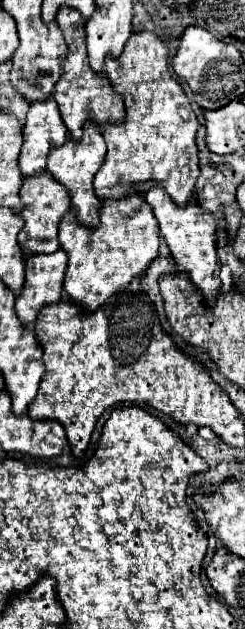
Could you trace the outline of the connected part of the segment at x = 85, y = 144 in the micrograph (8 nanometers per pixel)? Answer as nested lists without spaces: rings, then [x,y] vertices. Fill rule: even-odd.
[[[85,126],[85,134],[83,134],[81,142],[69,142],[67,140],[63,146],[53,146],[53,150],[49,152],[49,158],[47,158],[47,170],[71,194],[73,210],[77,214],[77,220],[81,224],[89,226],[89,228],[99,224],[101,200],[97,198],[97,194],[93,194],[93,176],[101,168],[103,158],[105,158],[105,140],[103,140],[103,136],[99,132],[99,126]]]

